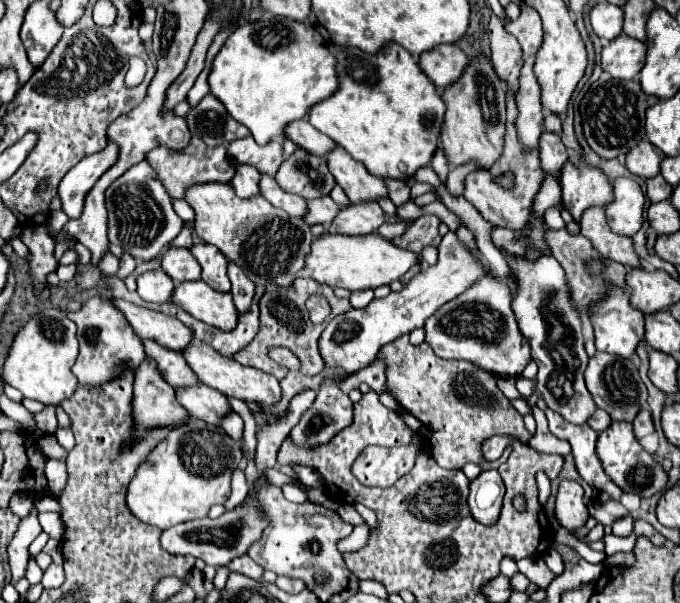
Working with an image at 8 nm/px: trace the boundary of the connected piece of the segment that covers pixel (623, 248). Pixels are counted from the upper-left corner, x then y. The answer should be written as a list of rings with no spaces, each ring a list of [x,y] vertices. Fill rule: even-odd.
[[[587,208],[587,212],[583,212],[583,220],[579,220],[579,224],[581,224],[581,234],[591,240],[593,248],[603,258],[615,260],[629,268],[641,266],[637,260],[637,254],[633,250],[631,238],[611,232],[611,228],[607,226],[603,208]]]

